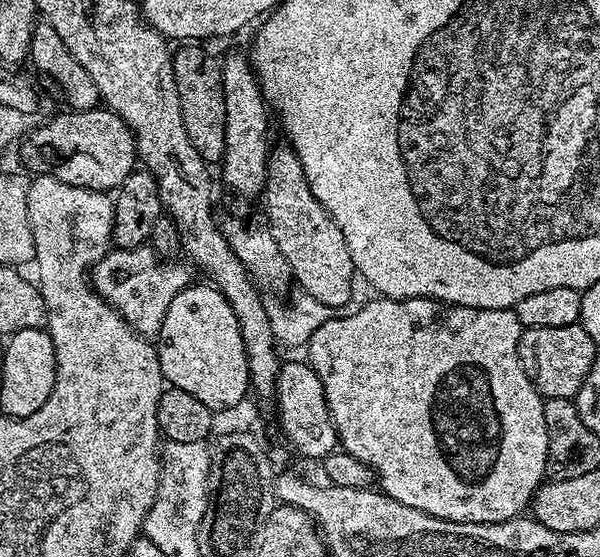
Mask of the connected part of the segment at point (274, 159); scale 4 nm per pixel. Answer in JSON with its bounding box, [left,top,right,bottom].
[260,143,356,311]

